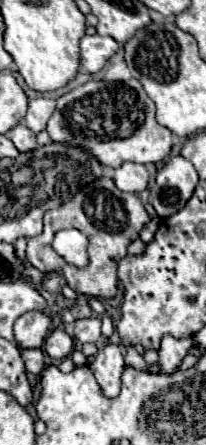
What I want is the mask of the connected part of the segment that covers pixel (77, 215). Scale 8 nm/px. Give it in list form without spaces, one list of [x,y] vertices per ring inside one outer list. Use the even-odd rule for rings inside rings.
[[[100,176],[92,184],[84,186],[78,194],[74,194],[66,204],[48,210],[44,214],[44,232],[28,240],[26,260],[40,272],[50,272],[50,270],[64,272],[68,286],[78,294],[86,294],[94,298],[112,298],[116,296],[116,266],[126,256],[126,246],[138,238],[138,232],[148,220],[150,216],[136,194],[122,192],[116,188],[110,176]],[[70,228],[80,230],[88,238],[90,262],[84,268],[68,264],[52,248],[52,240],[56,232]]]

